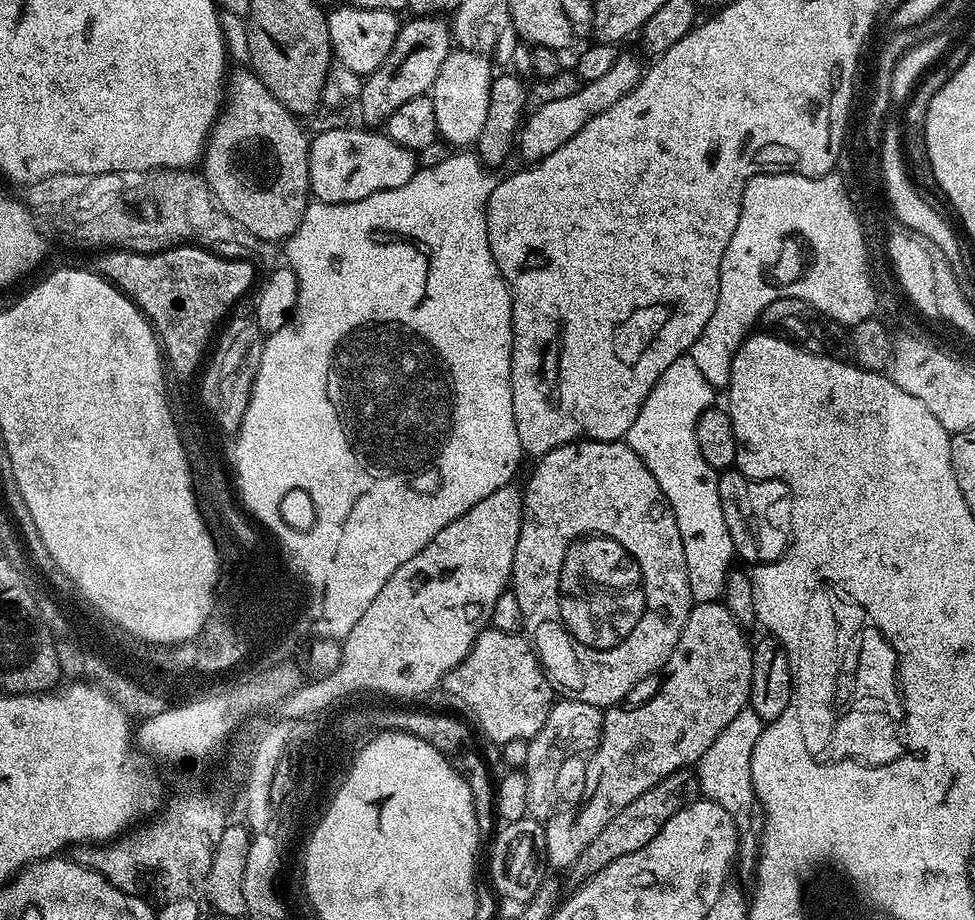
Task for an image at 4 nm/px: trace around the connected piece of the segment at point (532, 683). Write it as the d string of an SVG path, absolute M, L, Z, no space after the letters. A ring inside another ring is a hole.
M487 627L478 634L474 646L466 654L466 658L454 669L444 675L442 688L445 688L466 711L472 720L484 731L488 740L501 746L514 739L529 741L542 725L546 723L546 714L550 714L554 703L554 689L548 681L548 675L540 667L540 659L523 635L514 632L503 632L494 627Z

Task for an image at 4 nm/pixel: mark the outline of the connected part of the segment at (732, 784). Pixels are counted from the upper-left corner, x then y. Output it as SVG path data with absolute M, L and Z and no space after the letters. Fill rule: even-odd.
M750 706L743 708L696 763L695 774L703 799L721 806L738 822L748 819L756 811L758 804L750 774L750 758L753 756L754 744L761 736L763 725L764 722Z

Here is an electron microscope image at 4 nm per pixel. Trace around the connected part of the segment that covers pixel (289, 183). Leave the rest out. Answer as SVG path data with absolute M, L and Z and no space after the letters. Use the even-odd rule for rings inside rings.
M251 70L233 71L226 80L226 95L222 101L219 116L208 133L202 157L202 177L209 188L218 196L222 209L230 214L239 225L258 239L284 242L294 234L302 222L310 203L308 186L309 133L300 129L301 121L266 90L264 83Z

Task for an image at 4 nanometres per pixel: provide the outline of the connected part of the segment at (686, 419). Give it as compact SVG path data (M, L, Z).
M691 355L678 357L666 366L662 378L654 382L654 390L642 402L634 426L630 426L626 442L646 462L654 482L662 486L670 510L678 522L678 534L682 534L682 550L686 550L686 574L690 582L690 594L697 604L719 601L724 595L727 576L733 567L736 550L727 530L721 499L718 498L717 469L711 468L698 450L696 427L698 418L713 407L714 389L704 375L694 366Z

